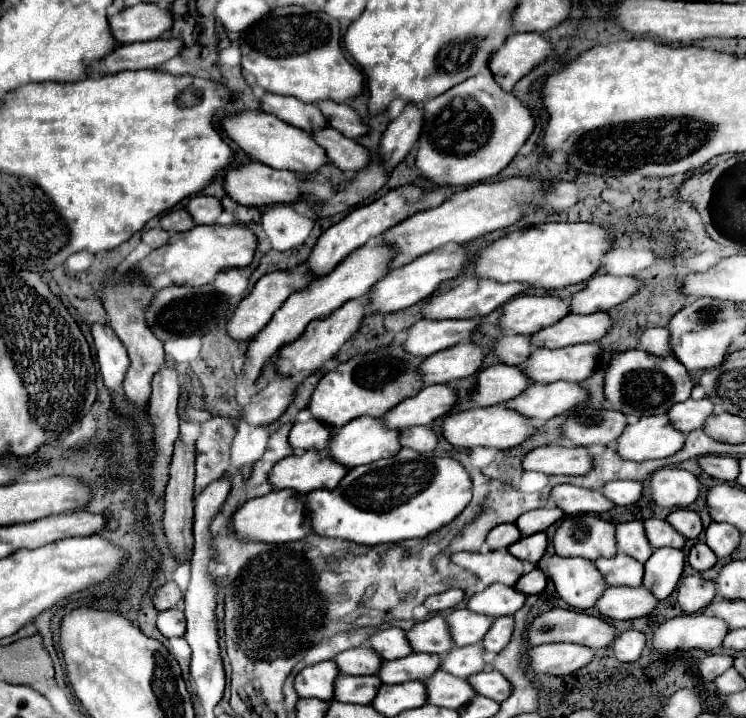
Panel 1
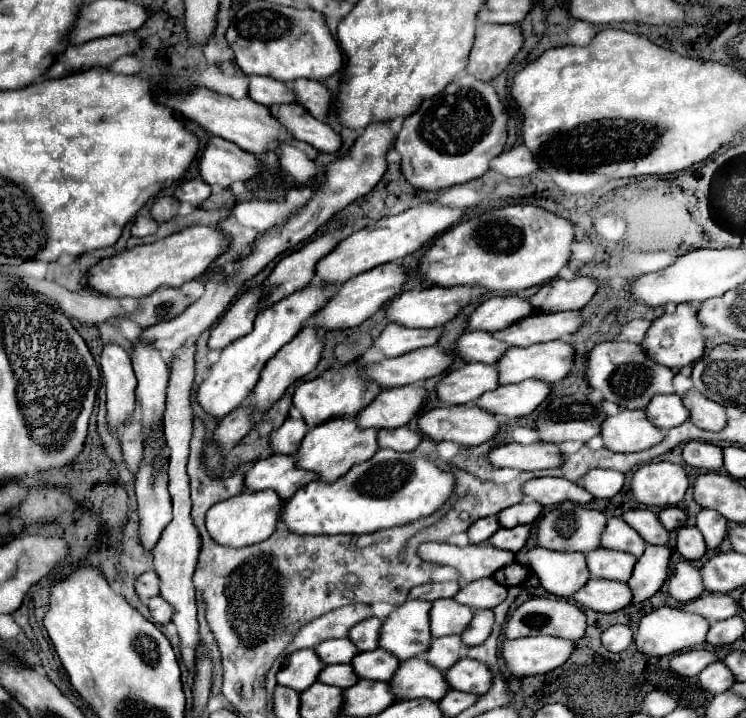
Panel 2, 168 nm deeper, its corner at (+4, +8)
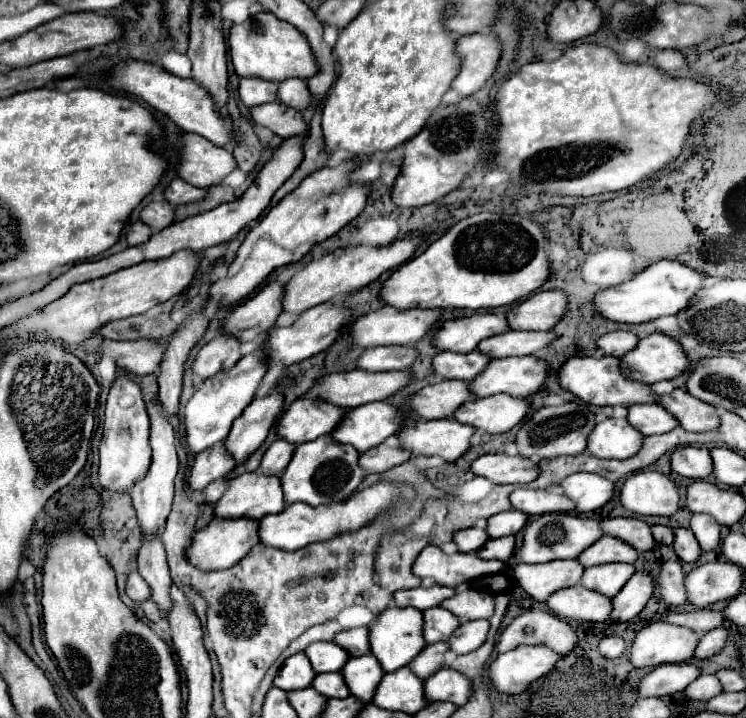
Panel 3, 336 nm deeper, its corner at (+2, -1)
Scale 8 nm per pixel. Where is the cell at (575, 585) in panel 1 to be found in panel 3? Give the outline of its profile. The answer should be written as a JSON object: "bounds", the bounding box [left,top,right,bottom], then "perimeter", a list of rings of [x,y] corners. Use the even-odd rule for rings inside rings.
{"bounds":[514,561,584,601],"perimeter":[[[578,561],[520,563],[514,569],[514,579],[536,601],[546,601],[552,593],[582,583],[582,573],[584,567]]]}

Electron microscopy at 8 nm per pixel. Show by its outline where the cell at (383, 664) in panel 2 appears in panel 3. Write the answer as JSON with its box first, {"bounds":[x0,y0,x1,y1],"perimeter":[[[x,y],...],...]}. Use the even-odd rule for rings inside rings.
{"bounds":[342,655,384,701],"perimeter":[[[366,655],[350,657],[348,663],[342,667],[342,675],[354,697],[362,701],[372,701],[374,691],[378,689],[378,683],[384,677],[384,671],[378,659],[374,659],[374,655]]]}

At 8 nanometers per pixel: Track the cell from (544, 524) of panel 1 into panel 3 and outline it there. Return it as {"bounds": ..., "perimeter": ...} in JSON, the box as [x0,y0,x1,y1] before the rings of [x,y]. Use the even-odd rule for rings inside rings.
{"bounds":[488,509,528,537],"perimeter":[[[510,509],[506,513],[498,513],[488,519],[488,535],[490,537],[506,537],[506,535],[516,535],[528,521],[528,515],[516,509]]]}

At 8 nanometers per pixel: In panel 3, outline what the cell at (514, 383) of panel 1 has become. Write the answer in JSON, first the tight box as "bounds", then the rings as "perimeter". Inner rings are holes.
{"bounds":[408,381,476,419],"perimeter":[[[440,381],[420,389],[410,397],[408,405],[422,419],[444,419],[450,417],[462,403],[474,401],[476,395],[470,389],[470,381]]]}

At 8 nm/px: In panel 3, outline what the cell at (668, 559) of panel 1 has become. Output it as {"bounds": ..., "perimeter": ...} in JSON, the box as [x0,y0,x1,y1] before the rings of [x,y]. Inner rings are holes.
{"bounds":[608,571,654,621],"perimeter":[[[648,571],[634,573],[626,587],[622,587],[622,591],[616,597],[612,597],[614,611],[608,621],[630,621],[644,609],[652,595],[654,595],[652,573]]]}

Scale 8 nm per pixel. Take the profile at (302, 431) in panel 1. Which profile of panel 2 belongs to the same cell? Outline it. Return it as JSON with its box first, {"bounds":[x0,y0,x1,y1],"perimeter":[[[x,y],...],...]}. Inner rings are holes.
{"bounds":[270,418,308,454],"perimeter":[[[288,418],[278,430],[274,430],[270,434],[270,450],[274,454],[294,454],[300,448],[302,438],[306,436],[308,426],[304,424],[304,420],[294,420]]]}

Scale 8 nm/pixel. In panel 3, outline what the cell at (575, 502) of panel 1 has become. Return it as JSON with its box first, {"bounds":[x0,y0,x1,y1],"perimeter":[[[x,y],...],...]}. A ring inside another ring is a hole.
{"bounds":[510,489,576,517],"perimeter":[[[516,489],[510,501],[514,509],[534,517],[542,513],[572,513],[576,509],[576,503],[564,493],[548,493],[544,489]]]}

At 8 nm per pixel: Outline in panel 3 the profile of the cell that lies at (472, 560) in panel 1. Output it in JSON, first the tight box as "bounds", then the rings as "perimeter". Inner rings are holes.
{"bounds":[412,545,504,589],"perimeter":[[[434,545],[424,547],[412,567],[414,575],[422,579],[430,577],[438,585],[452,587],[452,589],[466,585],[472,579],[478,579],[484,575],[496,575],[502,569],[504,569],[502,561],[478,559],[476,553],[446,555],[440,547],[434,547]]]}

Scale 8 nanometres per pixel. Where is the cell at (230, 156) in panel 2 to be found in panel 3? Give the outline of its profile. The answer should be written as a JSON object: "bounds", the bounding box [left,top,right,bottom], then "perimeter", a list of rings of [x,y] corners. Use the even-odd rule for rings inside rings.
{"bounds":[178,133,236,189],"perimeter":[[[184,133],[180,145],[182,161],[178,173],[194,187],[208,189],[212,185],[220,185],[222,179],[236,169],[236,159],[232,157],[232,151],[218,147],[200,135]]]}

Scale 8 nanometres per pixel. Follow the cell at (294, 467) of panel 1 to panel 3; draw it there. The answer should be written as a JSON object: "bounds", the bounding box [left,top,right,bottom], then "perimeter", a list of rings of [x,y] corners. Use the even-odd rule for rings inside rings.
{"bounds":[214,471,286,519],"perimeter":[[[252,471],[252,473],[240,475],[236,479],[230,479],[228,485],[230,485],[230,489],[214,505],[216,517],[254,517],[254,519],[262,519],[262,515],[280,513],[280,511],[286,509],[282,481],[280,481],[278,475],[264,475],[262,471]]]}

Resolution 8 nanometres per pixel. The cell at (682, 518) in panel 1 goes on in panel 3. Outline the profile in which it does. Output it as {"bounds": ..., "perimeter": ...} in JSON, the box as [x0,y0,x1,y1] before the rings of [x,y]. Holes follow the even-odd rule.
{"bounds":[652,525,674,545],"perimeter":[[[654,525],[652,527],[652,535],[658,543],[664,543],[664,545],[672,545],[674,543],[674,529],[672,527],[666,527],[666,525]]]}

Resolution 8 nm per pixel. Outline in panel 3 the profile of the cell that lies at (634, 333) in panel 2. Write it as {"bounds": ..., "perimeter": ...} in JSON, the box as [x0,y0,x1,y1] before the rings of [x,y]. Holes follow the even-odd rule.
{"bounds":[596,331,638,357],"perimeter":[[[612,331],[602,335],[596,345],[600,347],[600,351],[604,355],[614,355],[614,357],[624,357],[626,353],[630,353],[636,345],[638,345],[638,335],[630,333],[630,331]]]}

